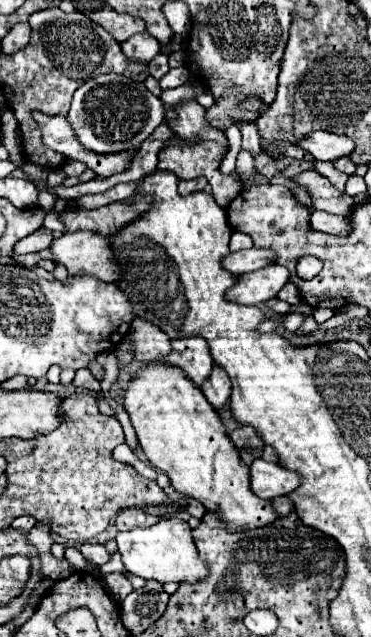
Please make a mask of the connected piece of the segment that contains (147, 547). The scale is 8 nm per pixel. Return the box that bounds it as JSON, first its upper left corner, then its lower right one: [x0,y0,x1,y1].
[115,517,207,583]

